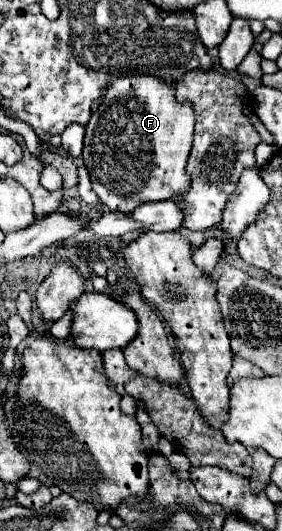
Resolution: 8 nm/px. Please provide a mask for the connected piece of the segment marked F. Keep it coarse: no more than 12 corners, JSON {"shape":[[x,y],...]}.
{"shape":[[154,76],[110,84],[84,166],[112,212],[186,192],[194,112]]}

